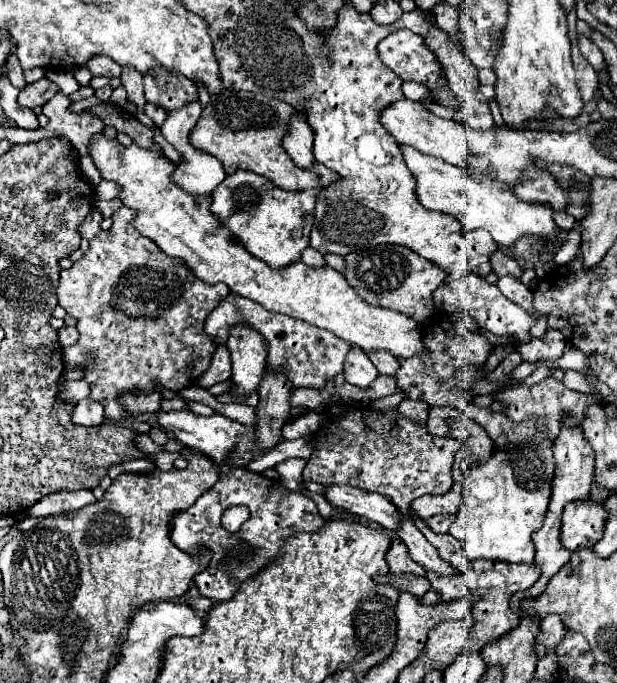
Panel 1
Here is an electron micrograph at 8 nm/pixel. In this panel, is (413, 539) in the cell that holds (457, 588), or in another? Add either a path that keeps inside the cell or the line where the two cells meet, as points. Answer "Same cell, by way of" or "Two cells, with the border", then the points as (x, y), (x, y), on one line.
Two cells, with the border (426, 570), (435, 571), (436, 573), (441, 573), (442, 575), (455, 575), (458, 572)

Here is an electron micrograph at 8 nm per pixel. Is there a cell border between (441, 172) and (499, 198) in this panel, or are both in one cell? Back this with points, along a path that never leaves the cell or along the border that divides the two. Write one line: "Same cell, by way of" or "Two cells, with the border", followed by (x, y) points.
Same cell, by way of (470, 187)

